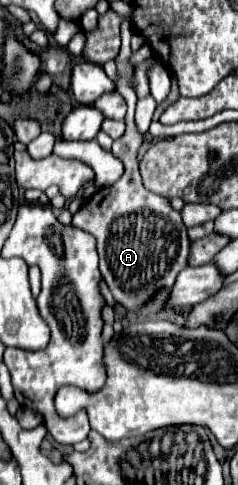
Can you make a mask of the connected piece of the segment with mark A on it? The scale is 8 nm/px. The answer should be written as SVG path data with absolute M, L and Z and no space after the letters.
M123 21L123 27L121 27L123 45L115 59L119 63L121 75L125 75L123 79L125 83L121 83L119 89L123 89L123 97L127 101L127 117L125 117L127 131L121 139L117 139L117 143L113 143L113 155L123 163L125 173L111 187L99 189L73 215L71 225L97 237L99 267L109 291L113 293L115 301L121 303L125 309L137 311L147 301L151 301L159 289L173 287L179 271L187 267L191 241L187 237L187 227L183 225L181 213L171 207L169 199L147 191L139 175L137 151L143 145L143 133L135 125L137 95L127 87L127 75L131 75L131 65L129 65L131 33L133 33L133 27L127 21Z

